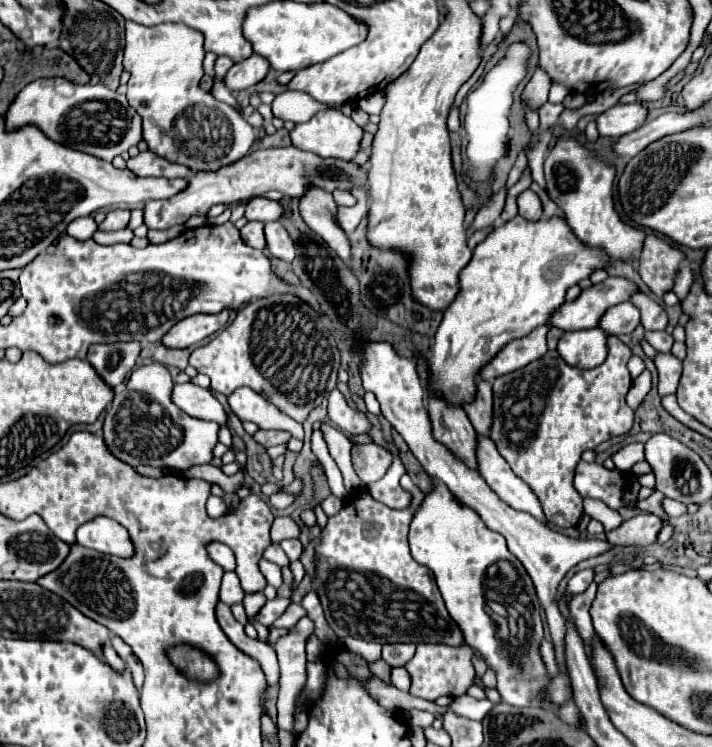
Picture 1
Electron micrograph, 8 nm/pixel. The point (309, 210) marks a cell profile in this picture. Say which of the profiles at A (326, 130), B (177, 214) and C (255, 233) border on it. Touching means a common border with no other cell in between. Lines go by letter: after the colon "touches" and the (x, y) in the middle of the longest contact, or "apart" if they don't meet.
A: apart
B: touches (315, 185)
C: apart

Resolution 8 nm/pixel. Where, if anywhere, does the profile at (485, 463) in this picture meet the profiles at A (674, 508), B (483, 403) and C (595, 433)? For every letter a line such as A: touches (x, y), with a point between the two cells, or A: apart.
A: apart
B: touches (483, 435)
C: touches (520, 478)

